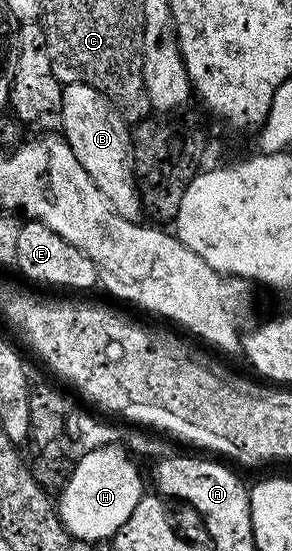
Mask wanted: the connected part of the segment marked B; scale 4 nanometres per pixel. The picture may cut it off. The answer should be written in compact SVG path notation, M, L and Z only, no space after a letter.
M65 83L62 87L62 109L60 110L62 137L74 149L78 165L90 173L98 195L109 203L117 215L136 221L141 218L140 195L136 178L132 172L129 155L129 124L109 103L108 98L95 91L88 83Z

